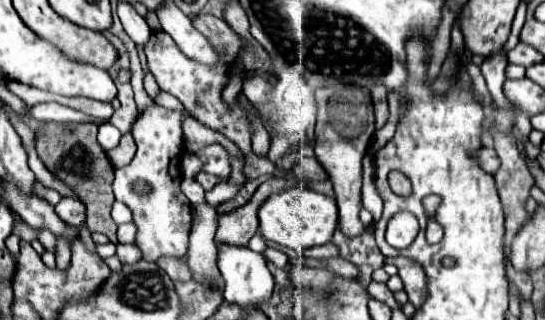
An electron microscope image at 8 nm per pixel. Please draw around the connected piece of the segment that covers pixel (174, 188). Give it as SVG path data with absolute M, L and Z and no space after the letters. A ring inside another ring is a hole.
M152 105L150 109L144 111L144 115L140 115L134 125L132 125L132 137L138 145L138 151L134 155L134 159L126 165L116 169L116 179L114 179L114 195L116 201L122 201L124 205L128 205L134 213L134 223L138 227L138 235L136 235L136 245L142 249L142 257L146 261L156 261L162 255L176 255L176 257L184 257L186 249L188 249L188 235L190 235L190 225L192 225L192 205L186 199L186 195L182 195L180 191L180 143L182 143L182 113L178 111L168 111L160 105ZM136 183L146 183L148 191L140 193L134 189Z

